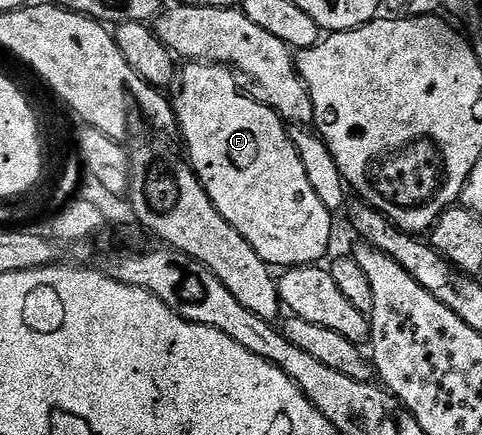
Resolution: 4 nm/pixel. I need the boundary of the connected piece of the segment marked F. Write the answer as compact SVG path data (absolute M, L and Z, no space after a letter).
M189 62L184 66L186 67L185 73L182 76L180 73L179 76L181 89L177 92L177 100L175 96L172 101L173 110L177 114L177 128L179 133L181 132L182 138L185 139L186 149L184 148L184 151L187 153L189 164L193 167L193 172L199 178L199 182L207 190L207 194L213 205L219 210L219 214L223 214L223 218L227 218L227 222L231 222L231 226L235 226L235 230L239 230L239 234L243 234L243 238L247 238L247 242L251 242L255 254L259 254L259 258L263 258L263 262L267 262L274 269L307 268L324 261L321 259L328 254L329 239L333 236L333 228L329 225L331 214L327 210L327 206L323 206L323 202L319 202L319 194L315 194L315 190L307 178L307 170L303 170L303 162L291 142L286 121L282 120L272 108L261 103L250 93L249 97L247 93L240 92L237 89L238 77L235 75L234 69L223 64L207 64L204 62Z

